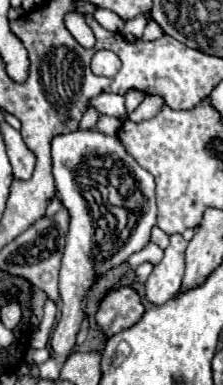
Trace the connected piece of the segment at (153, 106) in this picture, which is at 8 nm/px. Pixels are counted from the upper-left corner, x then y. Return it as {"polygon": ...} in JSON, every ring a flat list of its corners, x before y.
{"polygon":[[147,95,145,101,133,113,129,113,129,121,133,121,133,123,147,121,147,119,155,117,163,105,165,103,163,103,163,99,159,99,159,95]]}

